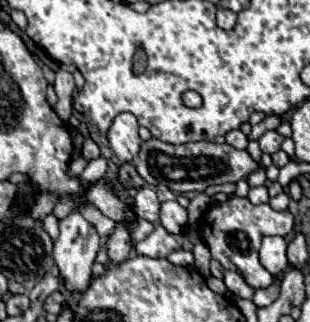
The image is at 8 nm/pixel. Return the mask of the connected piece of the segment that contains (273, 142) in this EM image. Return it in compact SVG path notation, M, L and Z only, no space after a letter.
M272 130L272 132L266 132L266 134L258 140L258 144L260 144L260 150L262 150L262 152L274 154L276 150L280 150L282 140L284 140L284 138L282 138L276 130Z

